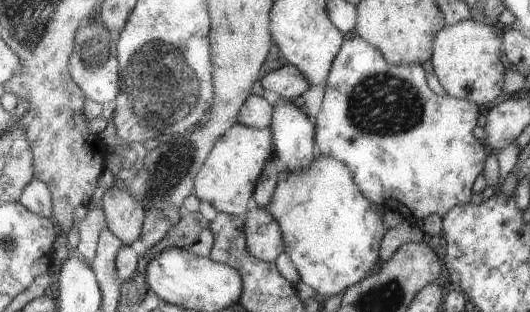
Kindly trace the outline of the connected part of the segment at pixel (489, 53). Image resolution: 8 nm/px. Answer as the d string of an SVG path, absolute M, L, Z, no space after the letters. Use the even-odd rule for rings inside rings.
M465 20L453 26L447 26L435 35L433 74L440 81L446 94L455 98L467 99L485 107L499 99L505 85L507 67L501 59L502 42L497 33L500 27L485 25L481 21Z

